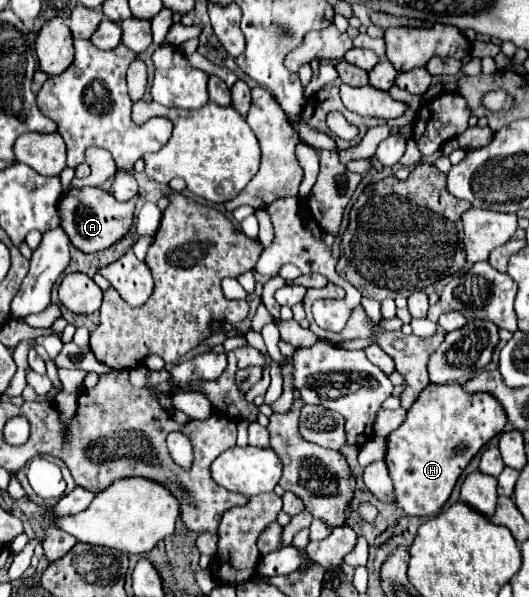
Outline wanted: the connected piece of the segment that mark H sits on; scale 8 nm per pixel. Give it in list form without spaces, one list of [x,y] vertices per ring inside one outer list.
[[[428,384],[407,411],[405,420],[388,436],[386,464],[396,488],[396,506],[408,516],[438,514],[468,462],[508,422],[502,404],[492,394],[468,394],[460,384]]]

